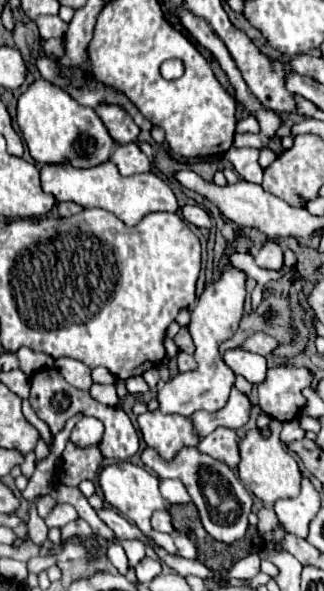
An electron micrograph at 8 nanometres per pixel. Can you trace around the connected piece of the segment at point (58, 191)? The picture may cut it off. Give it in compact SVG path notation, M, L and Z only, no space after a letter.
M106 161L90 169L74 169L72 165L44 165L40 169L40 183L44 193L54 195L56 201L74 201L86 209L88 207L106 209L126 225L136 225L144 215L152 211L178 211L176 197L166 181L162 181L152 171L122 177L112 161Z

